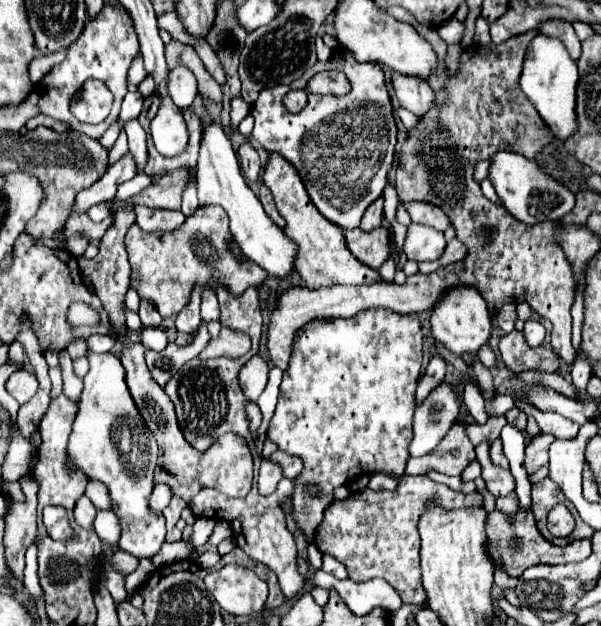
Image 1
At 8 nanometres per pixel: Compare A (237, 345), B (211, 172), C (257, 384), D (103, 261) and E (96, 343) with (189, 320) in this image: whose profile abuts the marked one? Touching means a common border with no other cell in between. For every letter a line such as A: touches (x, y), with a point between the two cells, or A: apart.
A: apart
B: apart
C: apart
D: apart
E: apart

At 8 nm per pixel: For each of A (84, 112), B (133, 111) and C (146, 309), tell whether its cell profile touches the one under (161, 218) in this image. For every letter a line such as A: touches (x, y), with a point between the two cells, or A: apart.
A: apart
B: apart
C: apart

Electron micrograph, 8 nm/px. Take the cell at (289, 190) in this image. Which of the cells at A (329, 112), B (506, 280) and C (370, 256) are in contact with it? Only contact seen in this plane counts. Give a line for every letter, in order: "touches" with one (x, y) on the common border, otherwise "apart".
A: touches (308, 194)
B: touches (341, 284)
C: touches (354, 256)

